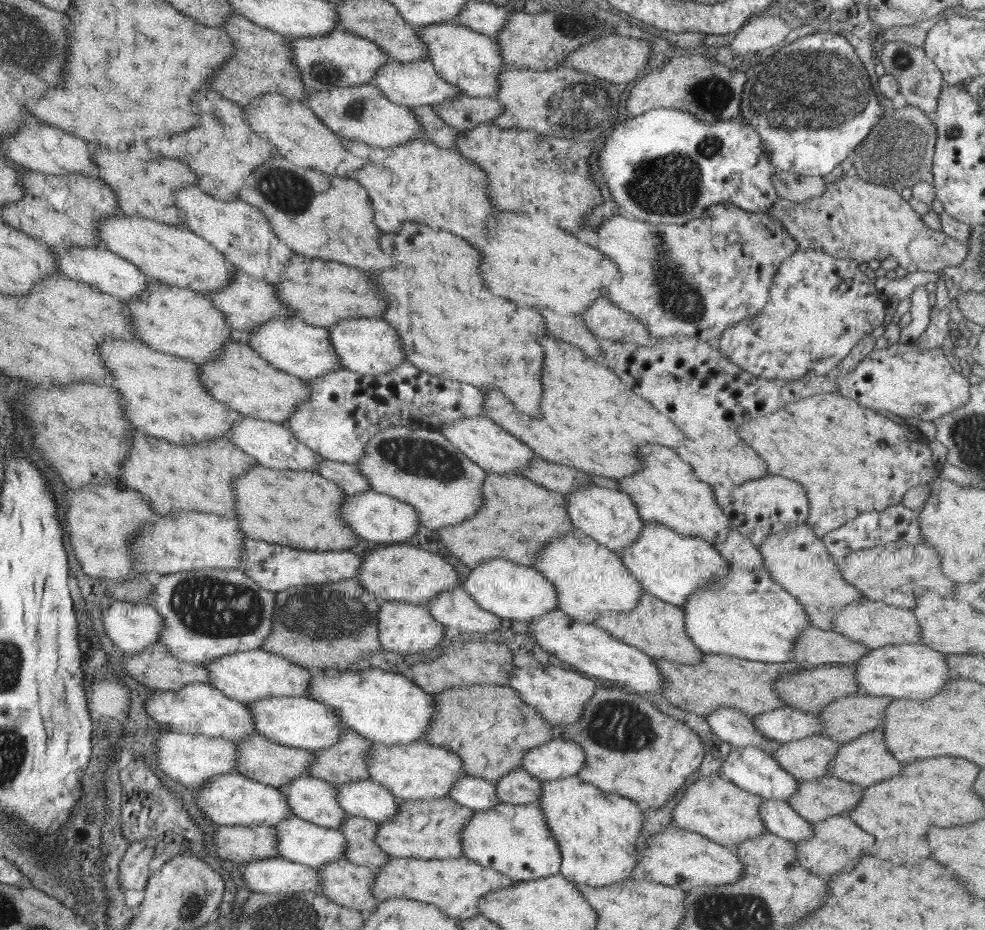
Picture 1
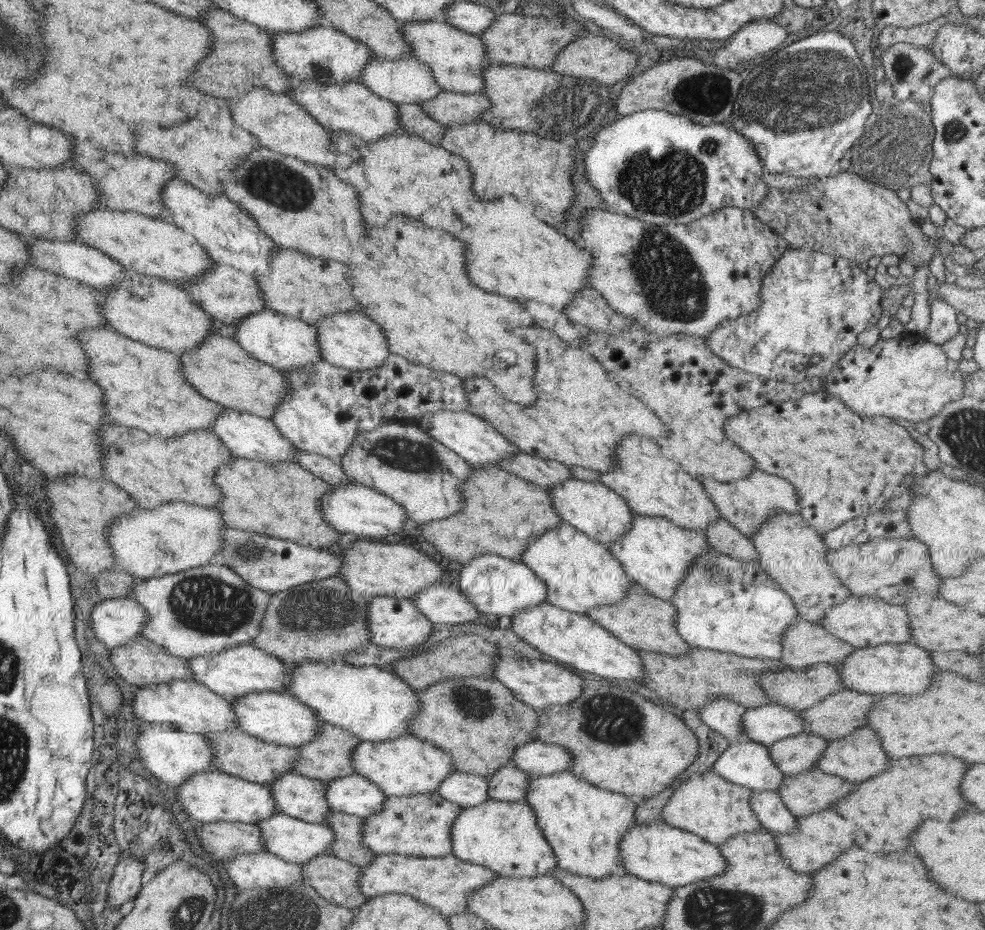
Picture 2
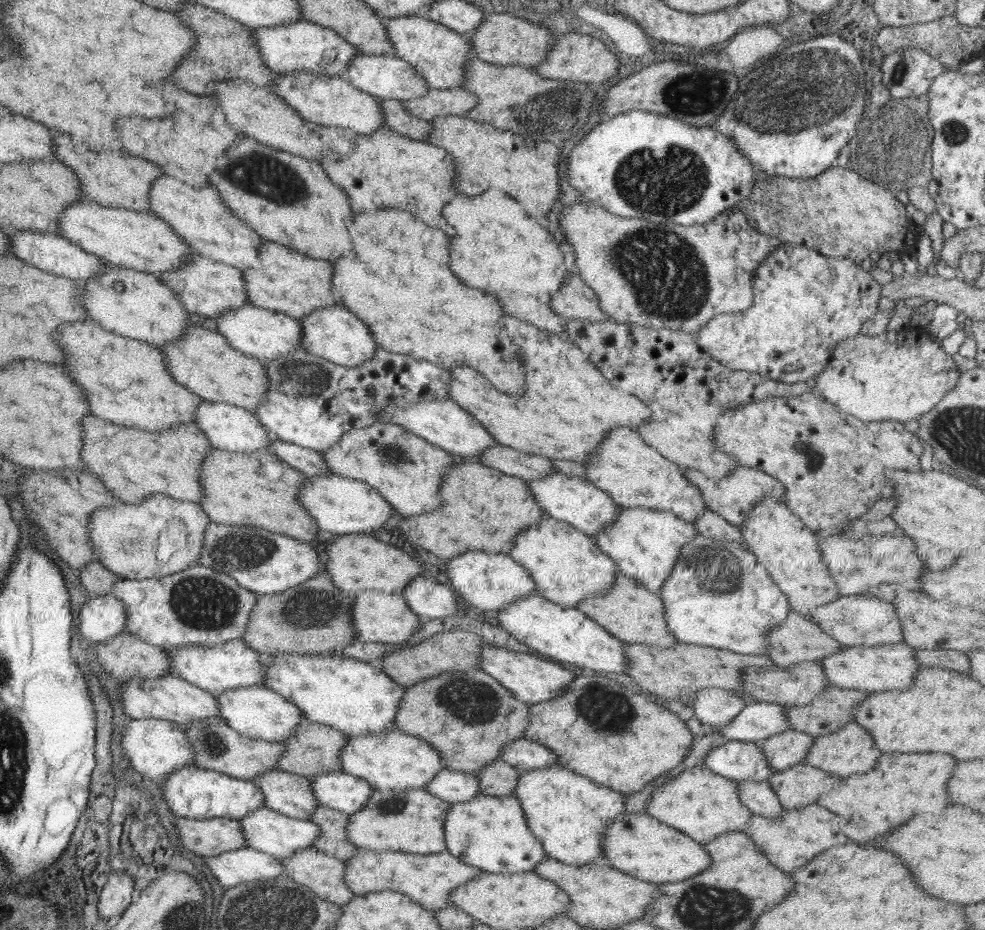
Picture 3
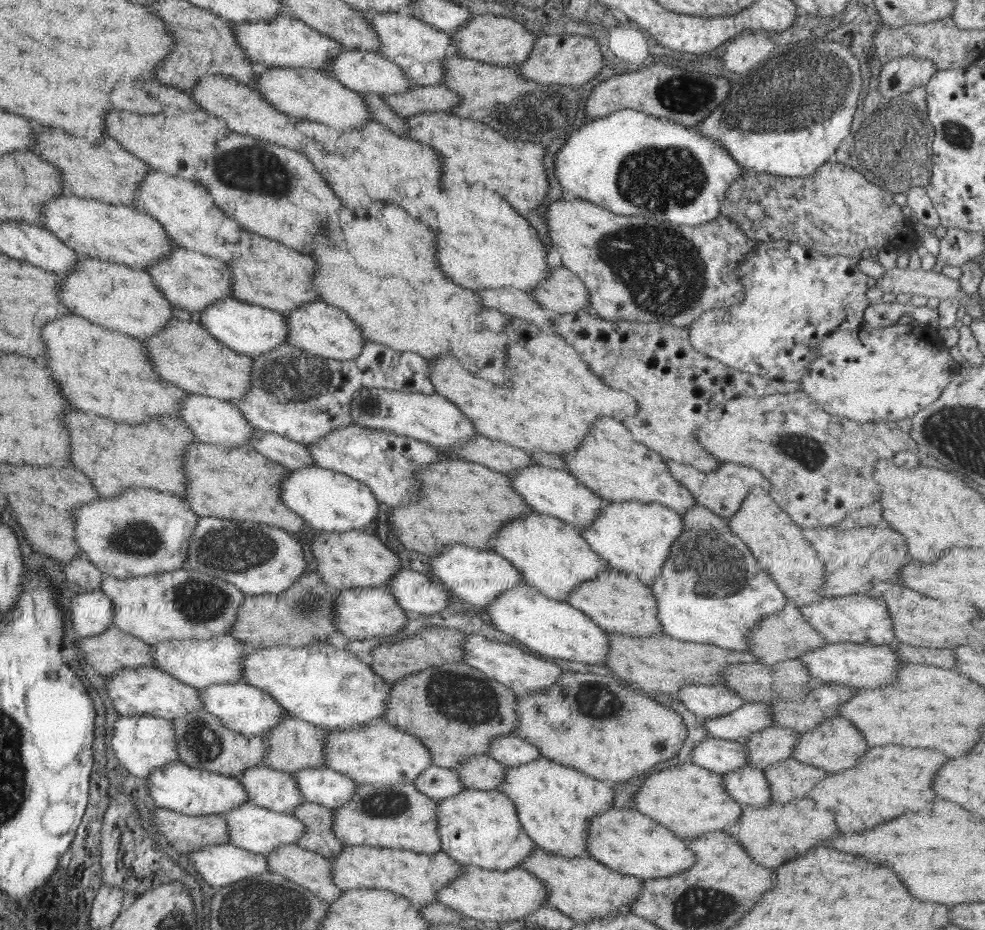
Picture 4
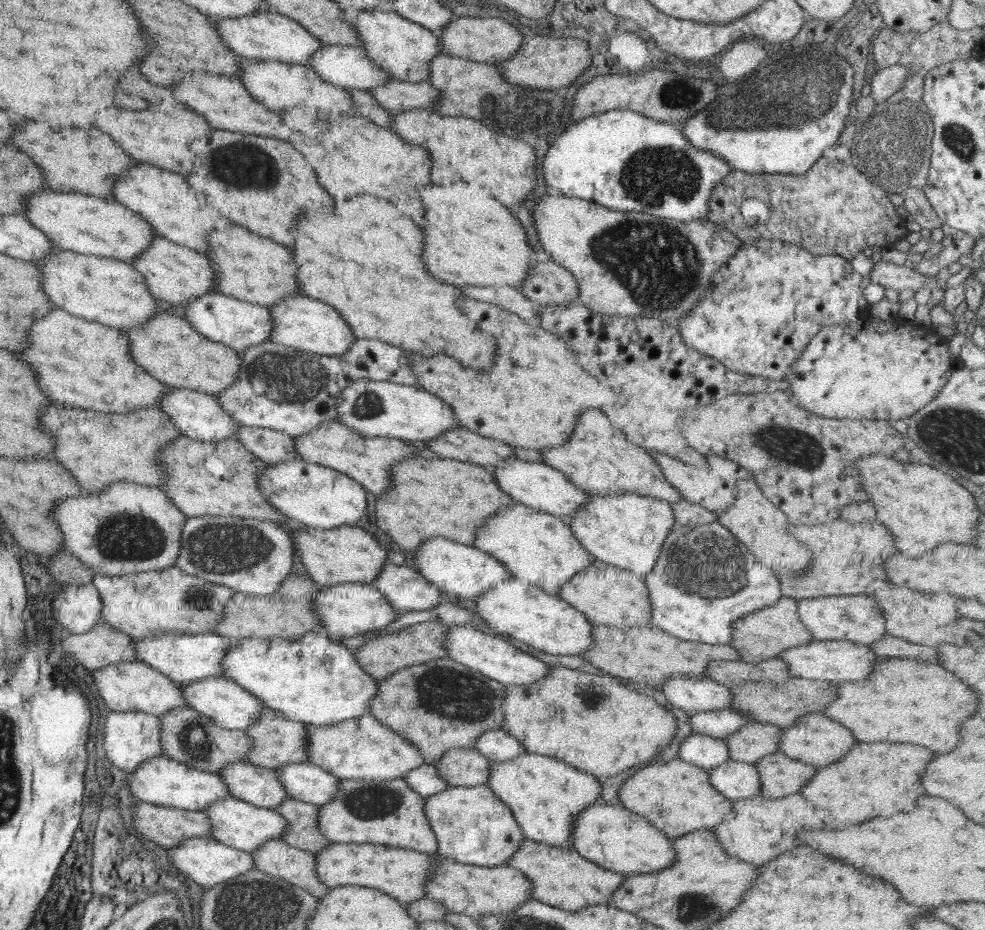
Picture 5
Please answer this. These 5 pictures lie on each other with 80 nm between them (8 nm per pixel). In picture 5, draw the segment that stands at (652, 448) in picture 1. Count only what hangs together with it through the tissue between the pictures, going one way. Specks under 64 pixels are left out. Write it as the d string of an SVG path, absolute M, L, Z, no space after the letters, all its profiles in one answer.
M589 408L579 416L571 437L562 446L550 446L540 452L544 462L564 473L570 482L584 489L589 495L639 494L668 501L671 505L683 496L668 482L656 459L644 447L634 444L622 432L614 430L608 417L596 408Z

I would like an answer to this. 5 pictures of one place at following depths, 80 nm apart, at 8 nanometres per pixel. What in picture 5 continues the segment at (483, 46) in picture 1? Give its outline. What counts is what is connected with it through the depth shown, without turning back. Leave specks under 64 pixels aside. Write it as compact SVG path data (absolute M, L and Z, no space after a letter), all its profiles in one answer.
M374 8L348 16L348 19L365 42L367 55L392 78L412 83L429 80L431 60L443 50L439 35L389 9Z

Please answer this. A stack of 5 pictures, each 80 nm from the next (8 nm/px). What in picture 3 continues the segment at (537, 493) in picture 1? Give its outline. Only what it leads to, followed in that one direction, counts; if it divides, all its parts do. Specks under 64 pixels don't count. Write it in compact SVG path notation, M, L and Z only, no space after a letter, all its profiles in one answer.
M458 460L449 472L445 474L443 485L439 490L443 498L443 506L434 512L424 512L412 517L405 517L400 527L408 536L407 546L416 546L432 552L440 559L454 558L467 550L480 550L488 553L509 554L519 532L538 524L548 516L544 509L537 505L536 497L529 489L527 481L507 475L495 468L483 465L477 461Z

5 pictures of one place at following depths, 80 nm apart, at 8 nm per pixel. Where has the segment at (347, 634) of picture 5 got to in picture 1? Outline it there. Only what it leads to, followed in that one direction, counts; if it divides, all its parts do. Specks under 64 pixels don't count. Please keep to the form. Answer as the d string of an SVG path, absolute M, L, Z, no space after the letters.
M386 601L380 604L380 642L389 656L428 654L436 650L444 639L442 623L427 611L426 606L403 601Z

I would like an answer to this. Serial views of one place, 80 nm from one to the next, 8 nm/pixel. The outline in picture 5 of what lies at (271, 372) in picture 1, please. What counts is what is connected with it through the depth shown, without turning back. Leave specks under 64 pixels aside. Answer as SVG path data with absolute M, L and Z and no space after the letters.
M157 313L145 324L126 330L124 334L131 342L135 361L169 388L188 388L216 397L239 379L243 367L240 354L200 334L184 317Z

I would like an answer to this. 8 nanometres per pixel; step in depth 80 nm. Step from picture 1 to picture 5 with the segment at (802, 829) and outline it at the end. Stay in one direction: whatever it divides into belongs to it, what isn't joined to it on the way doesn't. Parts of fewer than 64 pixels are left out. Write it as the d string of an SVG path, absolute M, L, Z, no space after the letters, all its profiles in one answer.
M730 758L724 764L708 769L708 772L713 788L727 799L740 800L762 795L758 769L753 764Z

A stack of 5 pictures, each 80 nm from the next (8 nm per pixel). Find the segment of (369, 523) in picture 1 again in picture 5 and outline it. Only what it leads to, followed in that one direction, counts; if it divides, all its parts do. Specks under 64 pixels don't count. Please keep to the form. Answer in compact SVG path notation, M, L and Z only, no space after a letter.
M300 458L269 464L265 470L261 470L259 487L268 502L291 519L294 525L314 529L355 526L358 520L366 516L368 508L368 494L361 483L332 467L308 463Z

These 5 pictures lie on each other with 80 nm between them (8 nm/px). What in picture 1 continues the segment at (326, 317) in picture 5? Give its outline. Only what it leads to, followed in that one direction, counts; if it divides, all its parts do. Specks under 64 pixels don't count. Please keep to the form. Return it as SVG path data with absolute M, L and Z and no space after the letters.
M345 318L328 330L342 369L368 375L386 374L407 360L396 327L382 318Z

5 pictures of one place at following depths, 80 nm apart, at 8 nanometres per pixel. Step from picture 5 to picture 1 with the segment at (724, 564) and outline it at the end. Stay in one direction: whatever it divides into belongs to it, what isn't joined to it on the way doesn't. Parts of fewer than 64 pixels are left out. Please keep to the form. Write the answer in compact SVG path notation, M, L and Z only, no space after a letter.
M737 565L730 566L724 580L712 585L710 589L700 589L688 597L684 603L686 634L705 654L722 654L734 656L740 660L752 662L788 662L793 653L793 642L811 625L807 612L786 590L783 590L766 572L761 569L743 569Z

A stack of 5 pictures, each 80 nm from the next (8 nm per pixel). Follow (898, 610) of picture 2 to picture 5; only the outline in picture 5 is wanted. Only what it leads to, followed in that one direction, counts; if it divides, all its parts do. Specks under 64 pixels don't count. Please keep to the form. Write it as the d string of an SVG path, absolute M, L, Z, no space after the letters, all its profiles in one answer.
M866 594L802 599L797 602L797 611L805 628L818 641L854 641L868 646L886 634L884 615L876 600Z

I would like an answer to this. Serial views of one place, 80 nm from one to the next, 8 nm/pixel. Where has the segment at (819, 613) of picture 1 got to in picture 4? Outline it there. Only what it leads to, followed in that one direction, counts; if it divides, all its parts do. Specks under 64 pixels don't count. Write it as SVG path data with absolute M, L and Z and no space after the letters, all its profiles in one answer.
M753 486L744 498L740 510L728 518L727 524L731 532L752 550L756 560L769 570L773 582L782 590L786 600L792 601L798 608L823 600L820 589L826 583L824 563L806 537L807 529L787 516L784 509L771 497L769 490Z

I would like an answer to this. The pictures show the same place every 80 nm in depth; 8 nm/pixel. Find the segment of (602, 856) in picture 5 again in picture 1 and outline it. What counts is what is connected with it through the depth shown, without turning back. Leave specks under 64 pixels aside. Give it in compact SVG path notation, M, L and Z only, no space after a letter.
M675 825L661 830L658 835L637 840L636 850L639 859L637 865L644 867L647 879L683 891L699 886L722 886L738 882L745 871L744 863L732 848L715 844L713 840L701 834L680 829Z

